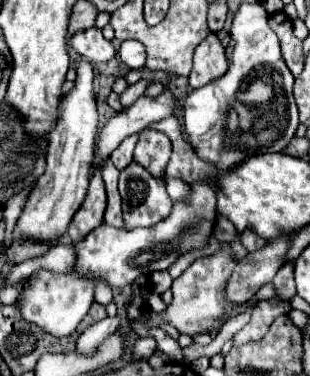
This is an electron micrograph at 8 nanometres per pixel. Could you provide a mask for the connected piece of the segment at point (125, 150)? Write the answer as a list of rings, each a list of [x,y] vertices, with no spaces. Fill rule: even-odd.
[[[139,135],[127,137],[127,139],[115,149],[115,153],[111,155],[111,161],[115,163],[115,167],[117,167],[119,171],[123,171],[123,169],[131,163],[131,159],[133,159],[133,149],[135,149],[137,139],[139,139]]]

